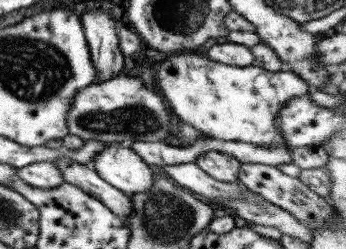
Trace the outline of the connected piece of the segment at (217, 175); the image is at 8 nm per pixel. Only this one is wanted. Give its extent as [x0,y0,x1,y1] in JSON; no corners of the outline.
[195,150,240,182]

